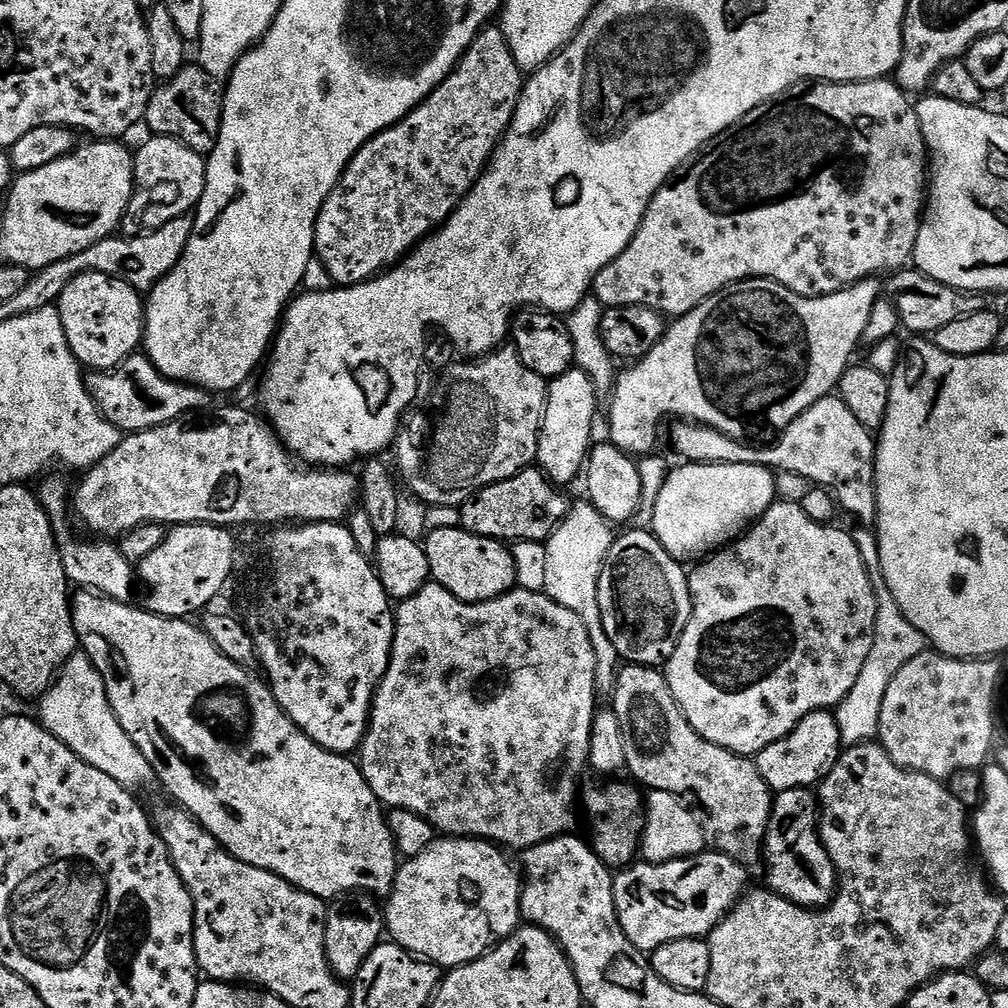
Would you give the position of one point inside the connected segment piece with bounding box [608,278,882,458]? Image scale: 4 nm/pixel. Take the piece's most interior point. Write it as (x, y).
(747, 361)

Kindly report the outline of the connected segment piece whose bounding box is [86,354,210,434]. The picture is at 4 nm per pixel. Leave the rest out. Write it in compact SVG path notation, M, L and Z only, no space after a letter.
M144 354L127 356L119 366L110 368L107 372L89 371L86 383L92 401L96 403L105 420L124 434L145 432L172 420L187 417L186 414L191 408L200 408L210 400L209 393L203 388L168 380Z

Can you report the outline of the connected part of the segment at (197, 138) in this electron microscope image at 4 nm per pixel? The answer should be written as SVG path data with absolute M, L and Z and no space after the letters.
M186 66L174 78L163 81L153 91L144 115L149 133L180 140L199 156L207 157L214 150L222 118L222 88L199 66Z

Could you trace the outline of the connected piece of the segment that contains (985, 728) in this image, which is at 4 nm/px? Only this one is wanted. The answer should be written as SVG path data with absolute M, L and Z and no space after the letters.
M935 650L922 651L916 658L910 659L896 674L886 688L886 696L882 700L880 731L878 742L890 754L890 758L898 766L911 772L921 772L935 780L951 781L955 772L968 772L971 768L983 769L989 763L988 755L992 752L992 739L996 736L996 700L998 701L997 684L1001 676L1001 661L996 658L981 658L979 660L958 660L954 656L943 656Z

